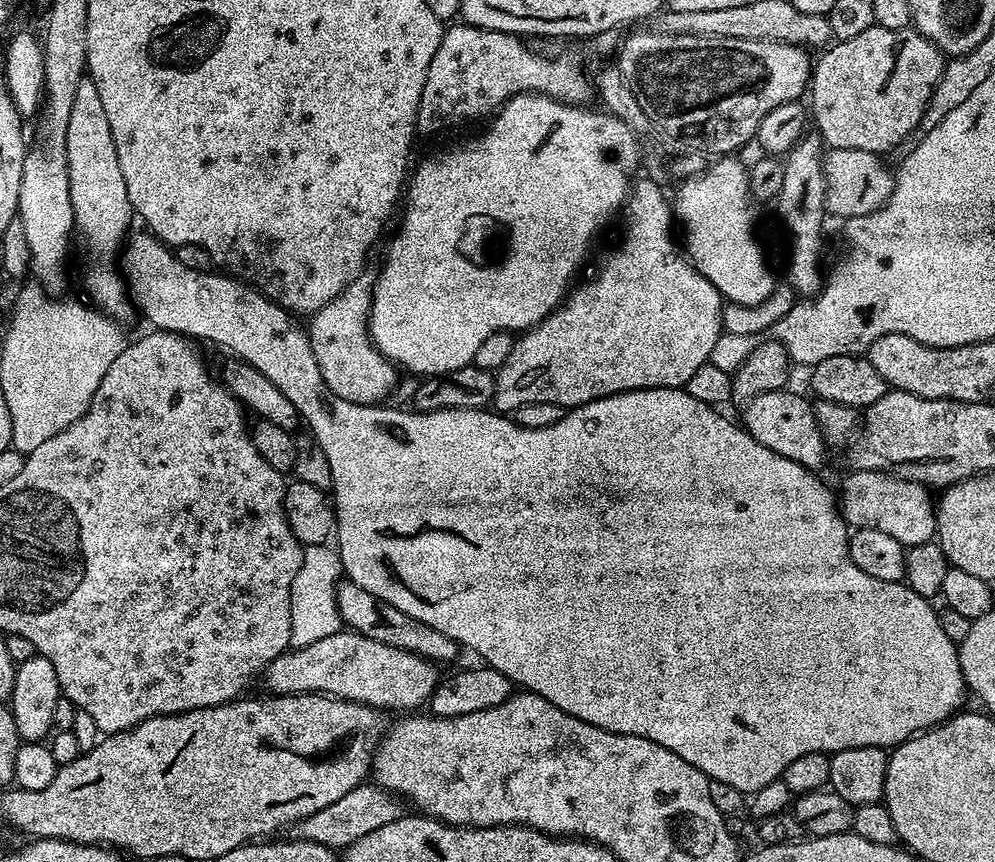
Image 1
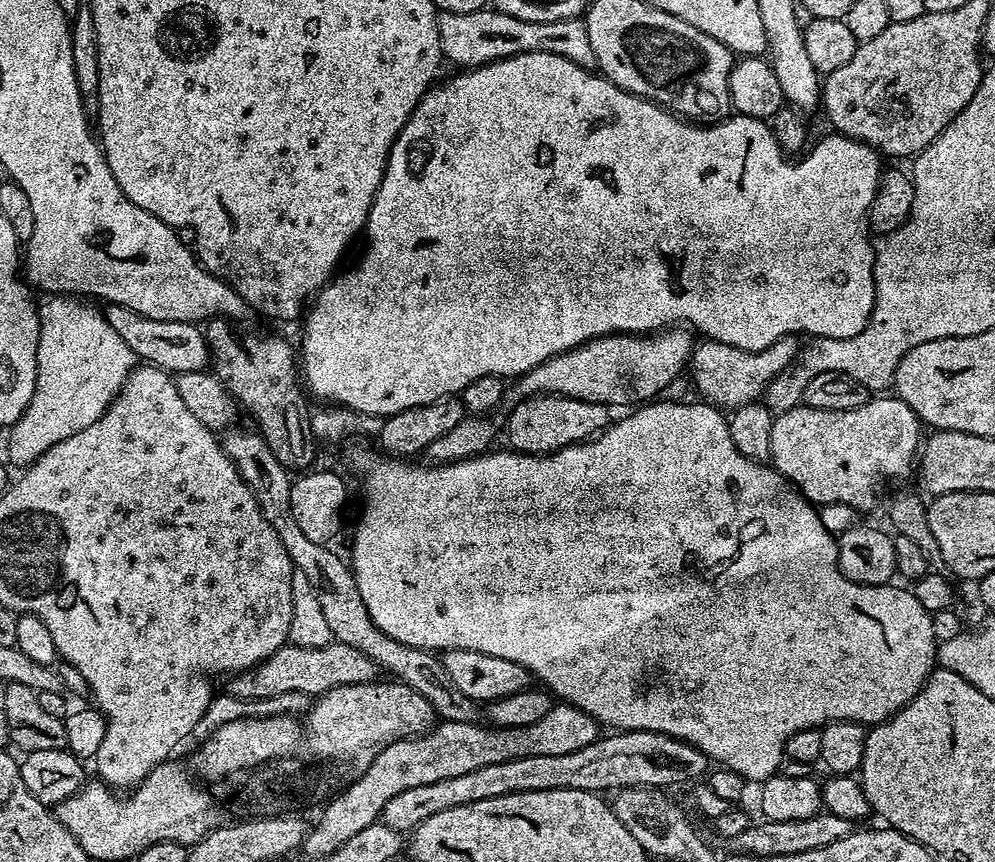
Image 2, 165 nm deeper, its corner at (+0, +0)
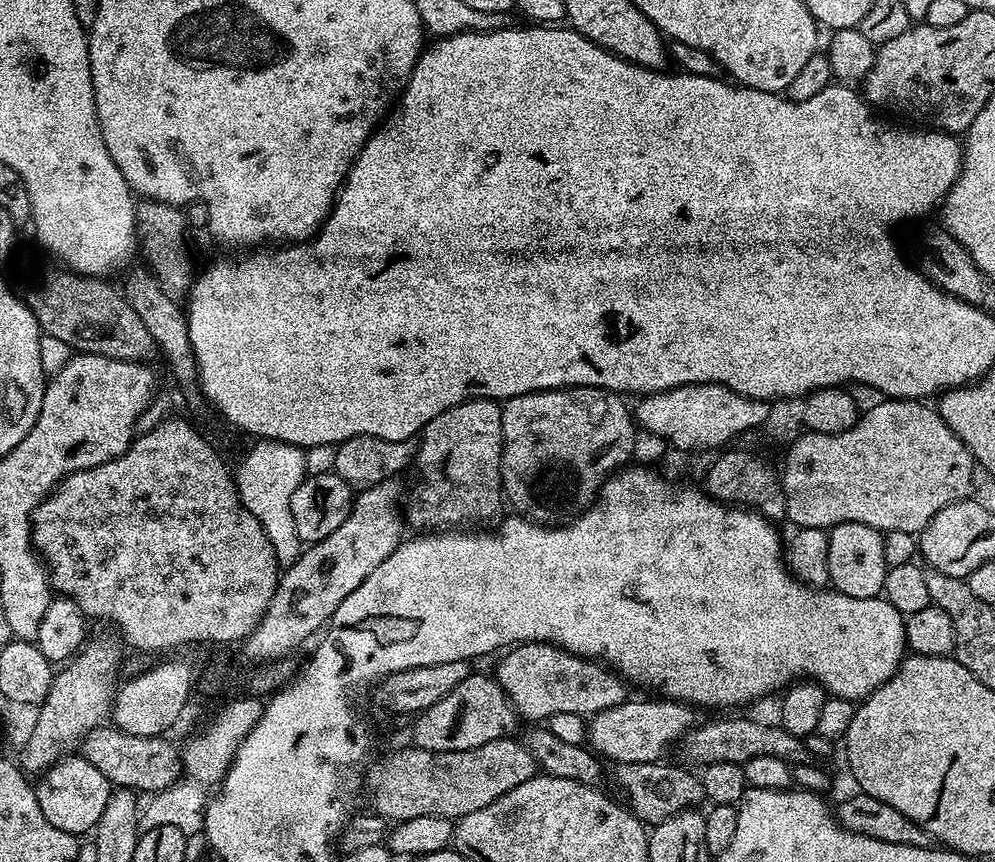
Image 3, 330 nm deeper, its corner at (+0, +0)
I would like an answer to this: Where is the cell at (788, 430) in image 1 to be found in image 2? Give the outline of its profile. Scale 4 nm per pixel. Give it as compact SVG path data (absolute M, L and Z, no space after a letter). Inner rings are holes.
M895 394L869 398L854 410L818 410L806 403L779 413L770 430L770 463L779 470L814 506L842 501L846 506L863 510L872 508L887 480L900 480L913 475L922 447L922 422Z

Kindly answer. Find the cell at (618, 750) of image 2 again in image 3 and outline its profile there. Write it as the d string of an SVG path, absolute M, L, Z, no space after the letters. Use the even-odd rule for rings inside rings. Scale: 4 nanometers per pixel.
M712 720L709 724L697 723L679 741L679 748L681 754L689 760L687 763L697 766L714 762L734 762L743 766L750 758L759 756L782 758L793 766L807 764L810 760L801 737L790 734L779 723L759 724L756 720Z

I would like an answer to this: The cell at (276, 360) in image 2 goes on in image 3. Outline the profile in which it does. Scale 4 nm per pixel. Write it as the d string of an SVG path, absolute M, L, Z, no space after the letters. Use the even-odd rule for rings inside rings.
M141 199L136 205L136 223L138 225L138 248L148 259L147 267L154 270L154 275L160 289L170 297L170 299L180 302L188 295L192 289L194 271L192 272L192 256L188 253L188 220L184 217L185 209L175 204L163 204L157 200Z

